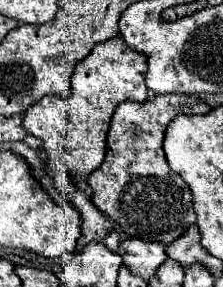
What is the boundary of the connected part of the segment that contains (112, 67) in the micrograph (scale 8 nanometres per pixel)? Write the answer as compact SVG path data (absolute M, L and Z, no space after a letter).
M115 37L95 45L93 51L77 63L73 73L73 95L43 97L25 111L23 129L43 143L45 171L53 177L57 192L69 195L69 187L81 189L85 175L103 163L107 125L115 107L123 101L147 101L145 71L145 57L129 49L121 37Z

